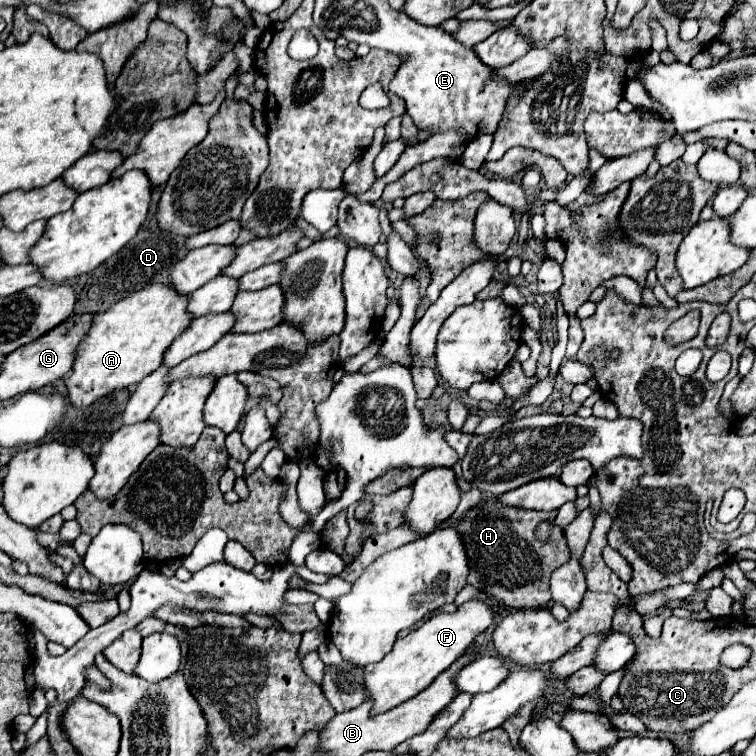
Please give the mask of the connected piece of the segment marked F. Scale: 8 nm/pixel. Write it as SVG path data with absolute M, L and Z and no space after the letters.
M479 600L465 602L453 614L437 614L429 618L423 626L411 630L405 638L399 638L393 650L377 664L363 668L365 692L373 700L371 716L387 712L405 700L417 696L425 690L443 670L447 670L457 658L463 656L467 646L493 622L495 610Z

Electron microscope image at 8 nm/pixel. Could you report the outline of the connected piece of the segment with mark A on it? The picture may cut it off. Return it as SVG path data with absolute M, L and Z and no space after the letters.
M153 284L145 290L133 292L125 296L125 300L119 300L113 304L107 312L101 312L93 318L93 324L85 336L85 340L75 350L75 364L71 370L71 376L65 378L65 386L69 392L69 400L75 408L87 408L101 396L127 388L131 384L139 384L145 376L149 376L153 370L157 370L163 362L163 354L169 348L169 344L193 322L193 316L187 312L187 300L189 296L177 294L167 284Z

